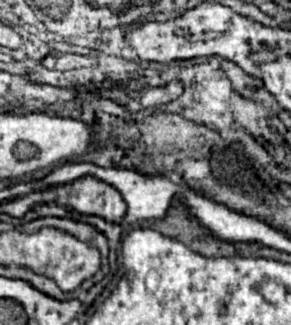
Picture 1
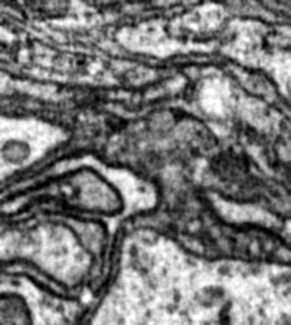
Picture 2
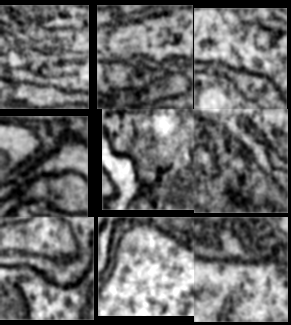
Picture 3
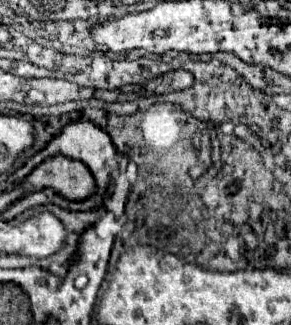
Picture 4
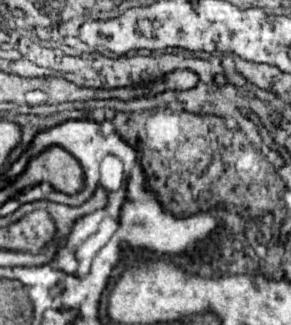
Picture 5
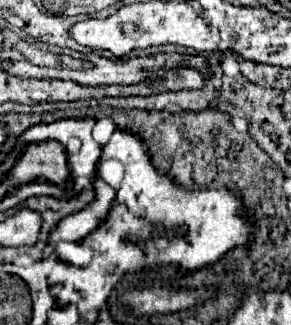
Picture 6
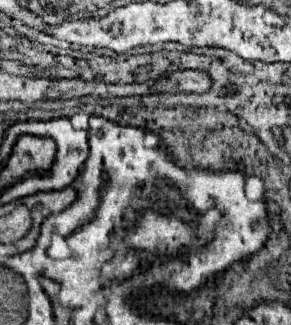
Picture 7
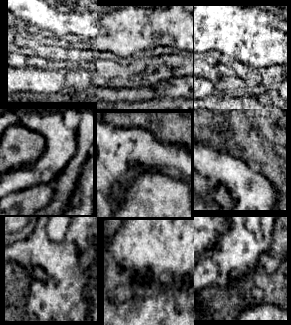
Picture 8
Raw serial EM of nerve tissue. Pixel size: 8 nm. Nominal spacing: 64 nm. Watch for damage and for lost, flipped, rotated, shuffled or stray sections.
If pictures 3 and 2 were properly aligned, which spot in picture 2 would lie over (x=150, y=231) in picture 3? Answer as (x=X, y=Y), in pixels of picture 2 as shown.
(x=150, y=240)

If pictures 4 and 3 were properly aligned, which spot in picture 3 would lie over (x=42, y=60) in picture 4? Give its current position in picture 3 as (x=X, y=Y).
(x=33, y=64)

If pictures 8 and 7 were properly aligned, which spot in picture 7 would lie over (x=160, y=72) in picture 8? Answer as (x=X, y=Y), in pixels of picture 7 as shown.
(x=162, y=66)

